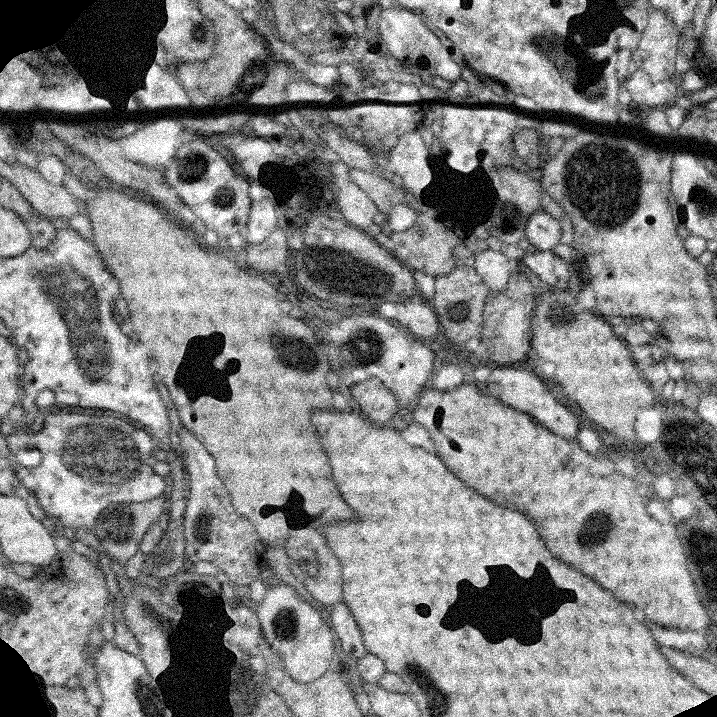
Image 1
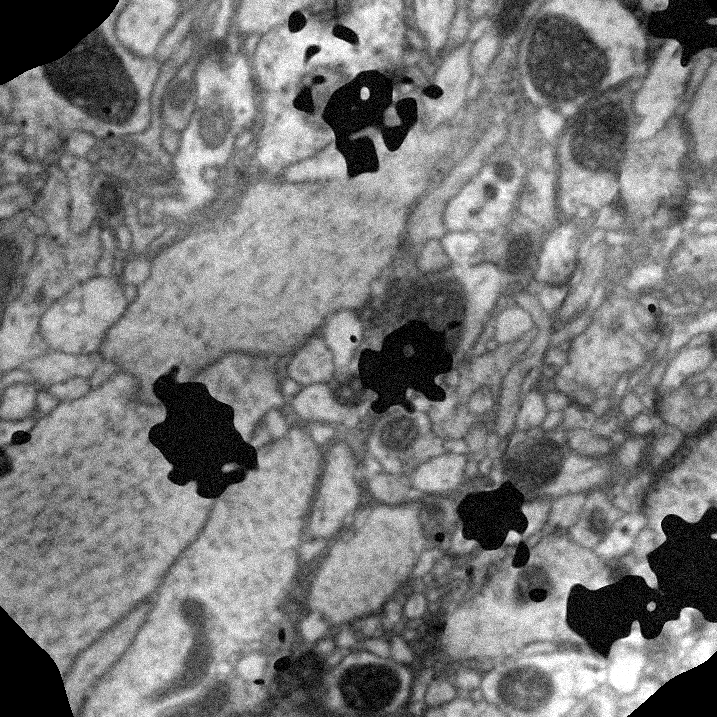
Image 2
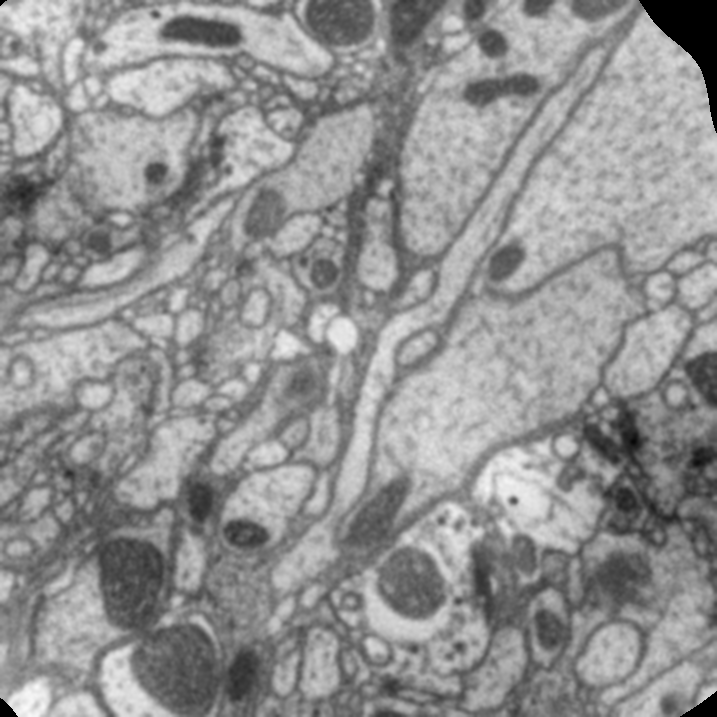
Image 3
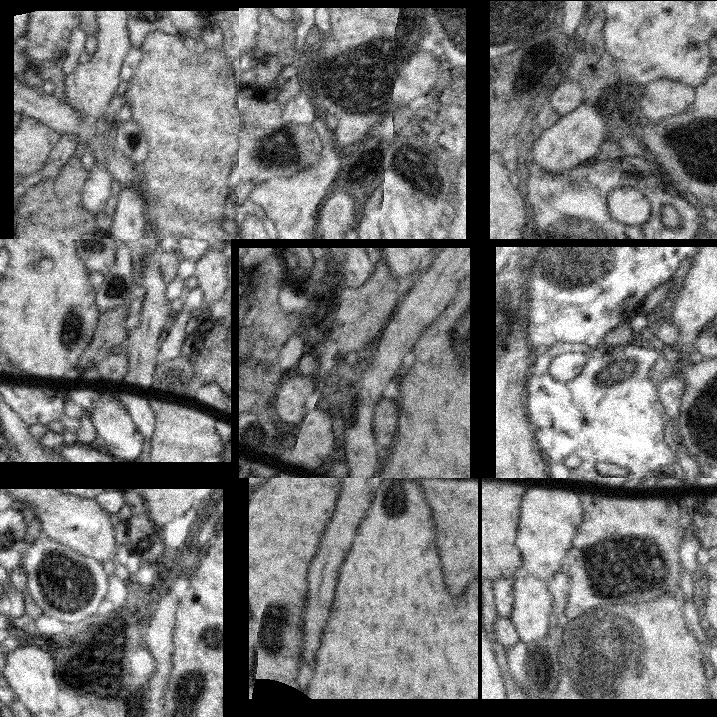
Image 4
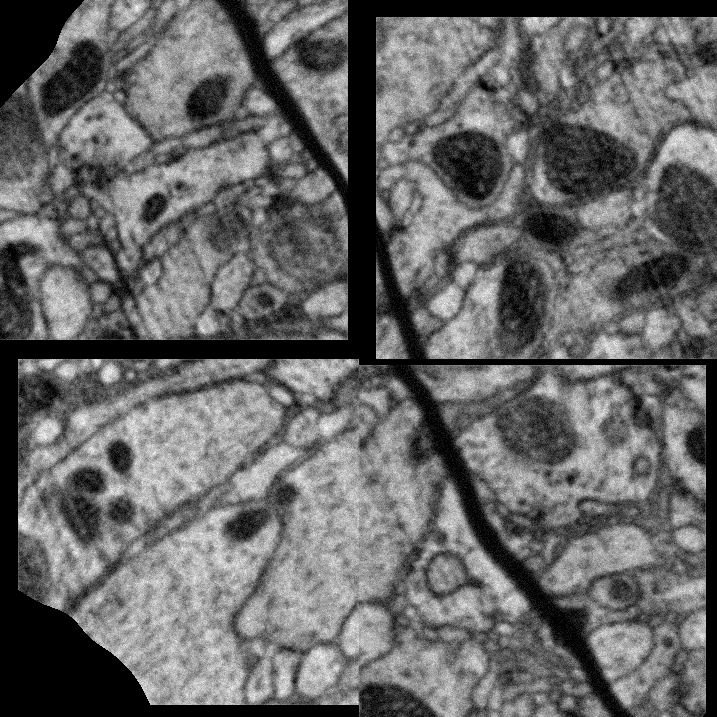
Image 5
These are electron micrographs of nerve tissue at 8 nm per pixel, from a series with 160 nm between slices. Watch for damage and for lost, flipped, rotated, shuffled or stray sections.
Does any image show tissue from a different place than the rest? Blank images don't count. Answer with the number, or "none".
none

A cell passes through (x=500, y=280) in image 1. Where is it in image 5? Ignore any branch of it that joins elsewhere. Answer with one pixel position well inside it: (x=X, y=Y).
(x=234, y=278)

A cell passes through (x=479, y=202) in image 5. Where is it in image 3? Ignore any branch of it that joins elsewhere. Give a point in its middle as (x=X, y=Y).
(x=122, y=422)

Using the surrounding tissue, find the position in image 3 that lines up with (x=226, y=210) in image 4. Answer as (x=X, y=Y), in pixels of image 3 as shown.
(x=125, y=369)

